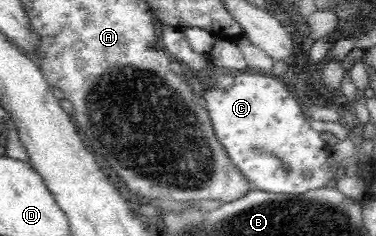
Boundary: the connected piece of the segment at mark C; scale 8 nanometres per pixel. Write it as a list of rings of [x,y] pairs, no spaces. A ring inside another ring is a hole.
[[[257,71],[244,72],[237,75],[229,89],[210,88],[201,94],[211,117],[216,136],[226,148],[230,159],[238,169],[254,183],[254,190],[260,190],[276,195],[299,195],[317,189],[333,187],[336,179],[340,179],[345,171],[339,165],[332,163],[333,150],[331,142],[326,142],[310,126],[311,118],[304,116],[295,92],[290,89],[283,79],[273,75],[265,75]],[[303,172],[312,173],[311,178],[304,178]]]

